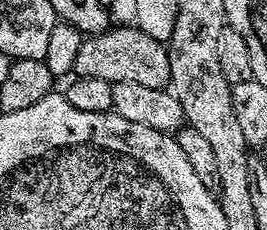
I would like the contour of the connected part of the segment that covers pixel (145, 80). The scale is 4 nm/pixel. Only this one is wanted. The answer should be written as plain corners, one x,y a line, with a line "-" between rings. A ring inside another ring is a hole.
136,26
113,28
98,36
89,36
73,56
74,73
87,78
103,78
108,84
139,82
139,86
165,88
170,83
169,49
164,43
148,37

